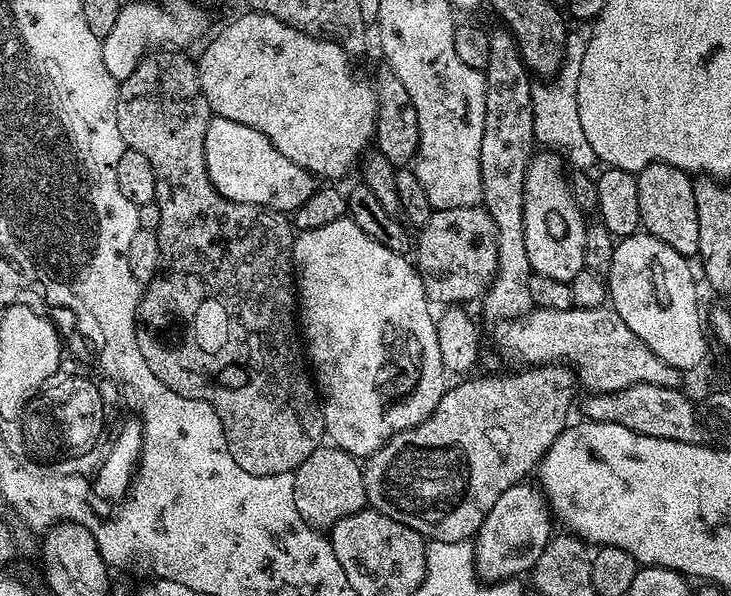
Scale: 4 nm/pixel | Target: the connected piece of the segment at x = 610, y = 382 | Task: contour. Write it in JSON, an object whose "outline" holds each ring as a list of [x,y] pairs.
{"outline":[[[573,306],[570,310],[542,310],[533,307],[531,312],[517,320],[501,321],[495,325],[496,344],[501,352],[514,360],[521,360],[524,366],[541,366],[544,364],[567,364],[572,369],[579,387],[585,388],[585,393],[613,392],[626,390],[635,384],[649,384],[650,386],[666,386],[680,388],[682,372],[672,365],[668,365],[646,346],[623,322],[619,314],[611,306],[586,310]]]}

